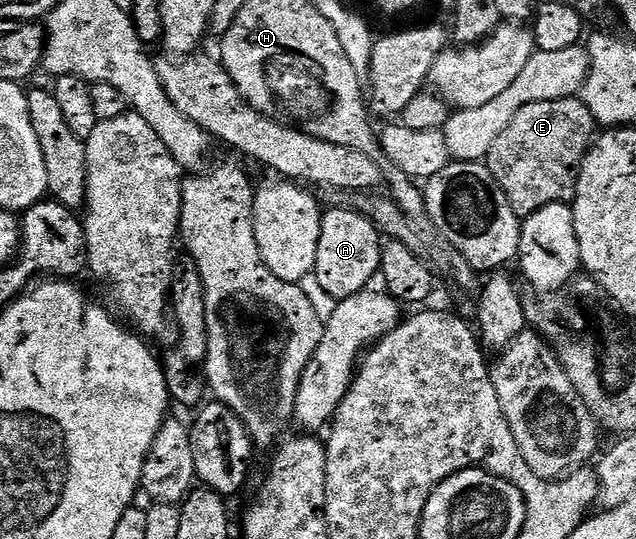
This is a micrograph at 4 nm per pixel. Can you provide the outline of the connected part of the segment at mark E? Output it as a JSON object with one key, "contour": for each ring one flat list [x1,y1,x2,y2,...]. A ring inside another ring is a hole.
{"contour":[[583,97,542,100,534,104,526,104,526,108,522,108,522,112,518,112,514,120,506,124,502,136,498,136,494,144,490,144,486,165,494,176,498,188,506,192,506,200,510,200,510,208,514,208,518,217,525,220,548,204,571,203,576,196,576,175,580,173,580,166,597,134,598,123,594,120,590,108,584,103]]}

